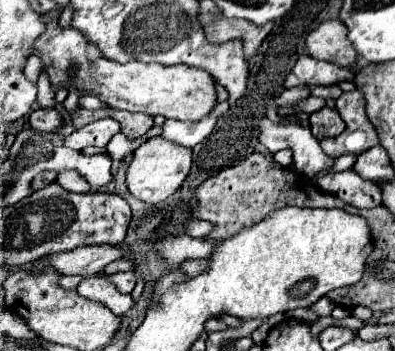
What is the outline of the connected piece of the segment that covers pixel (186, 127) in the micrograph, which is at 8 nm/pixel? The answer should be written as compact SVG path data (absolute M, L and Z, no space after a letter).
M218 102L218 106L214 106L214 110L198 120L198 122L178 122L178 120L166 120L164 124L164 132L162 132L162 138L170 140L170 142L176 142L180 146L196 146L200 144L216 126L218 118L228 110L228 104L226 102Z

